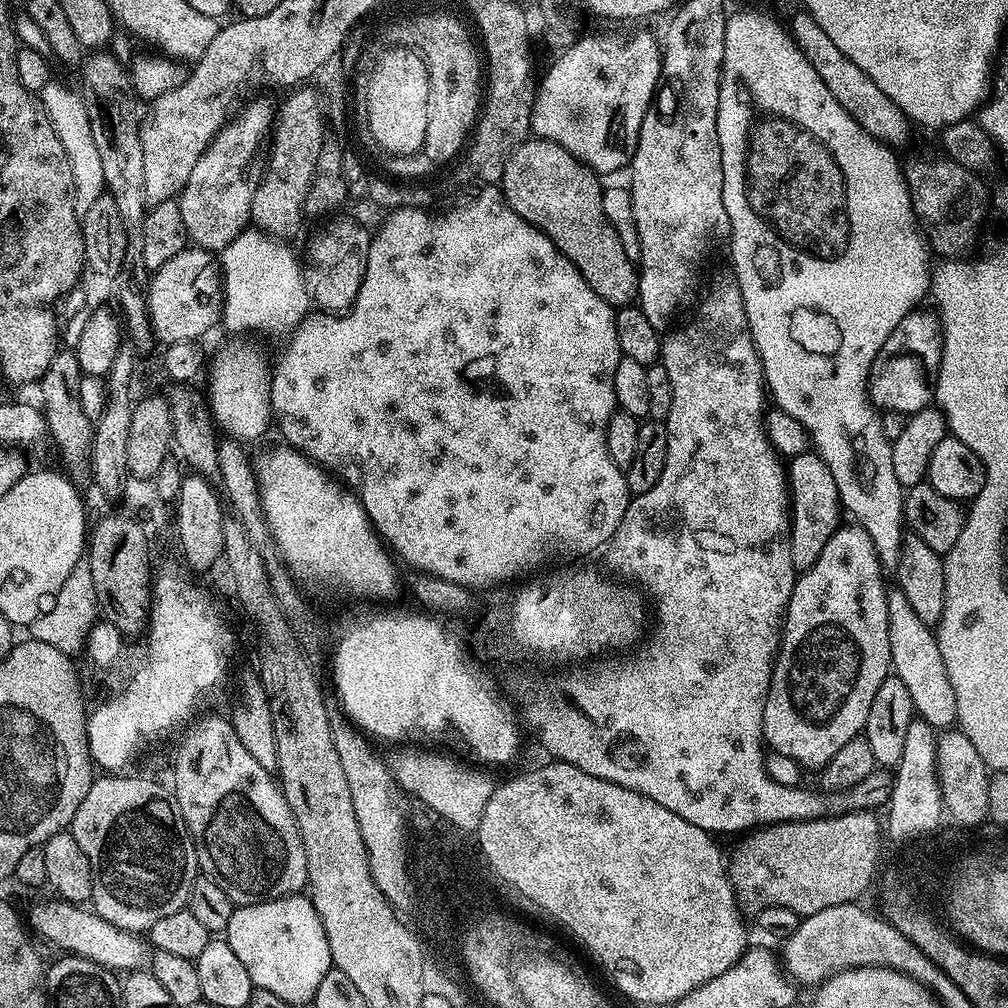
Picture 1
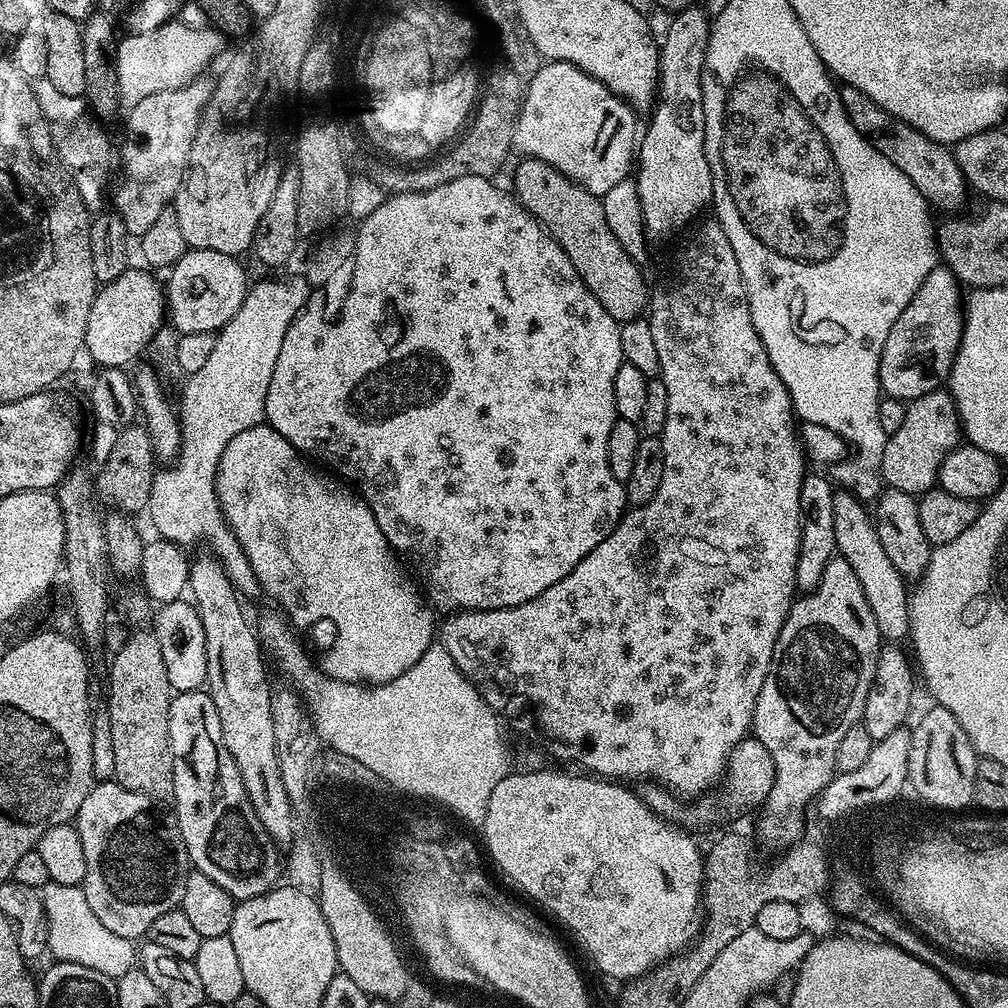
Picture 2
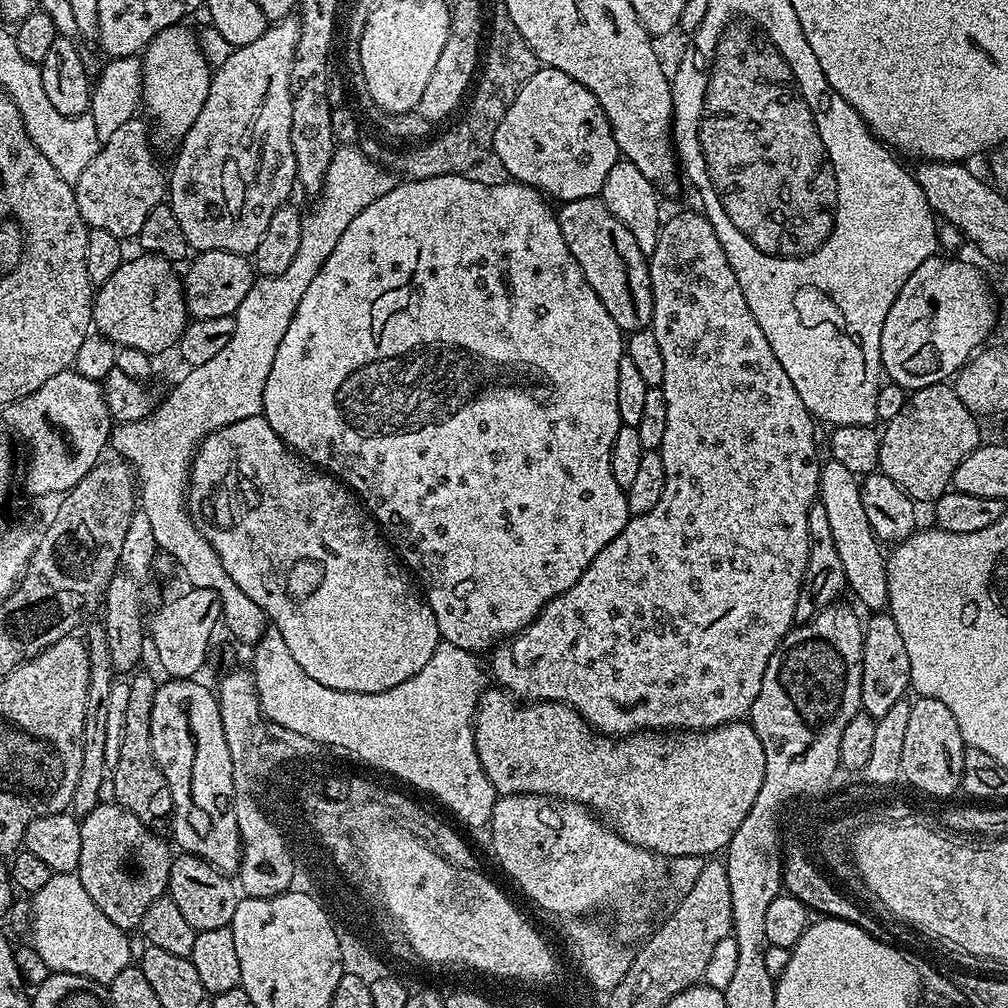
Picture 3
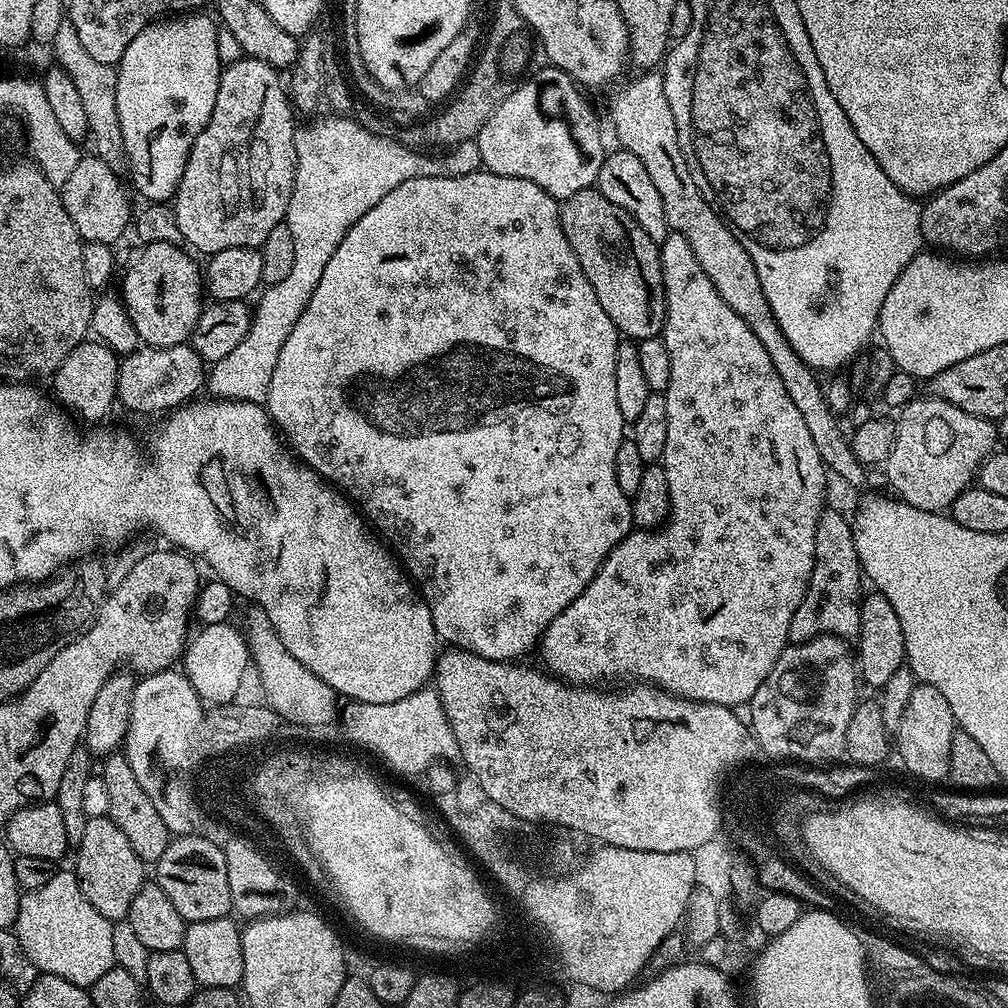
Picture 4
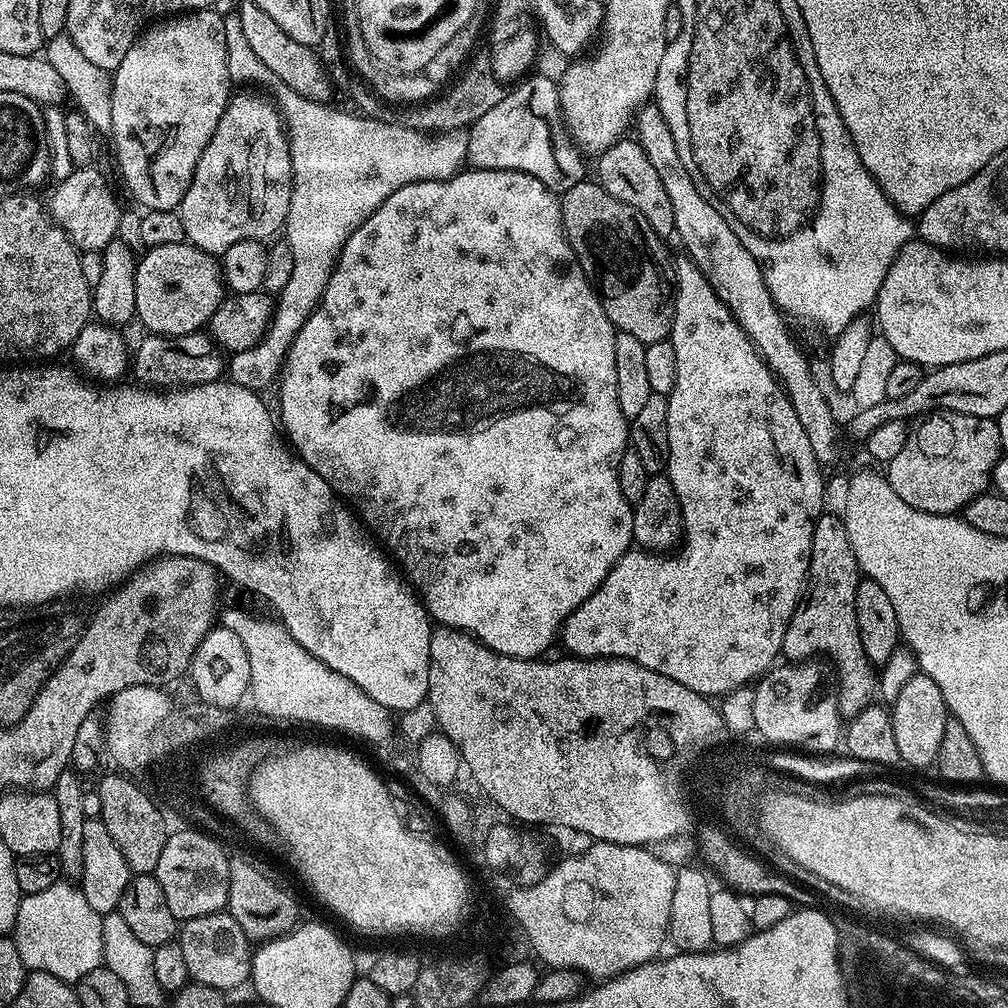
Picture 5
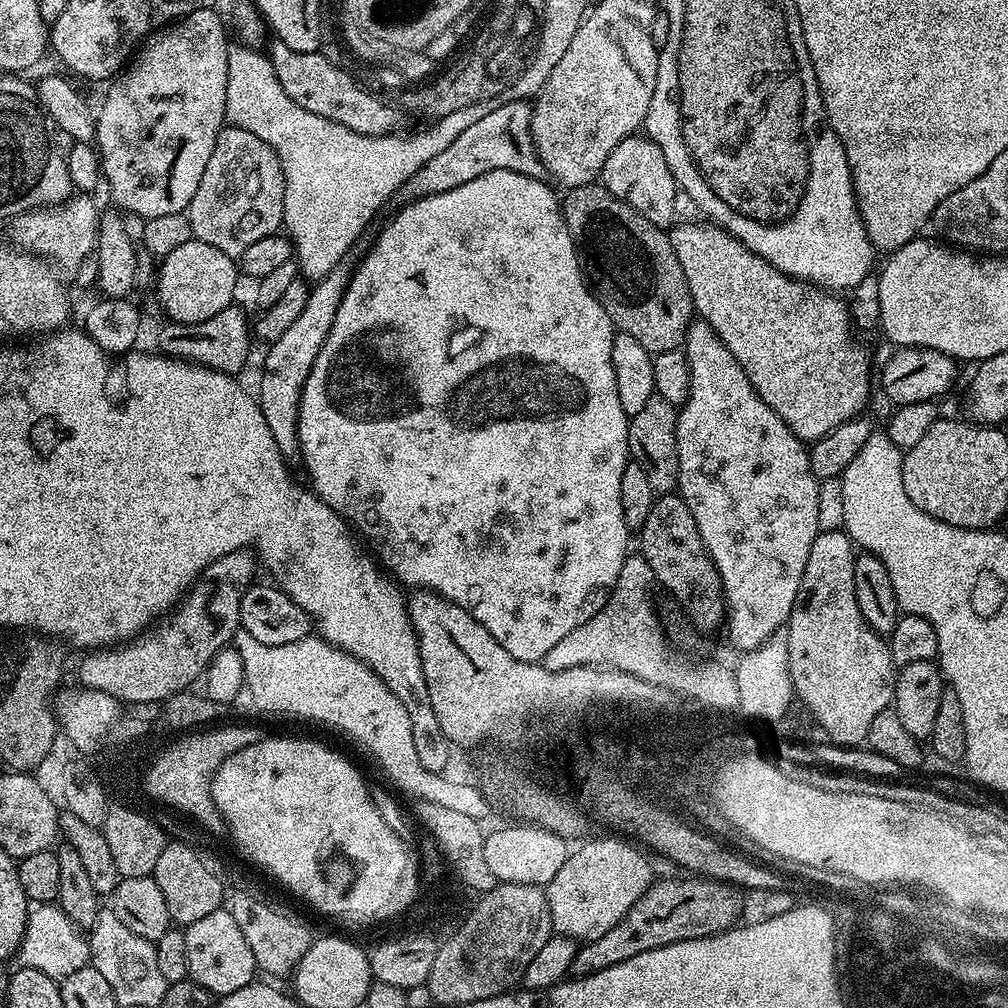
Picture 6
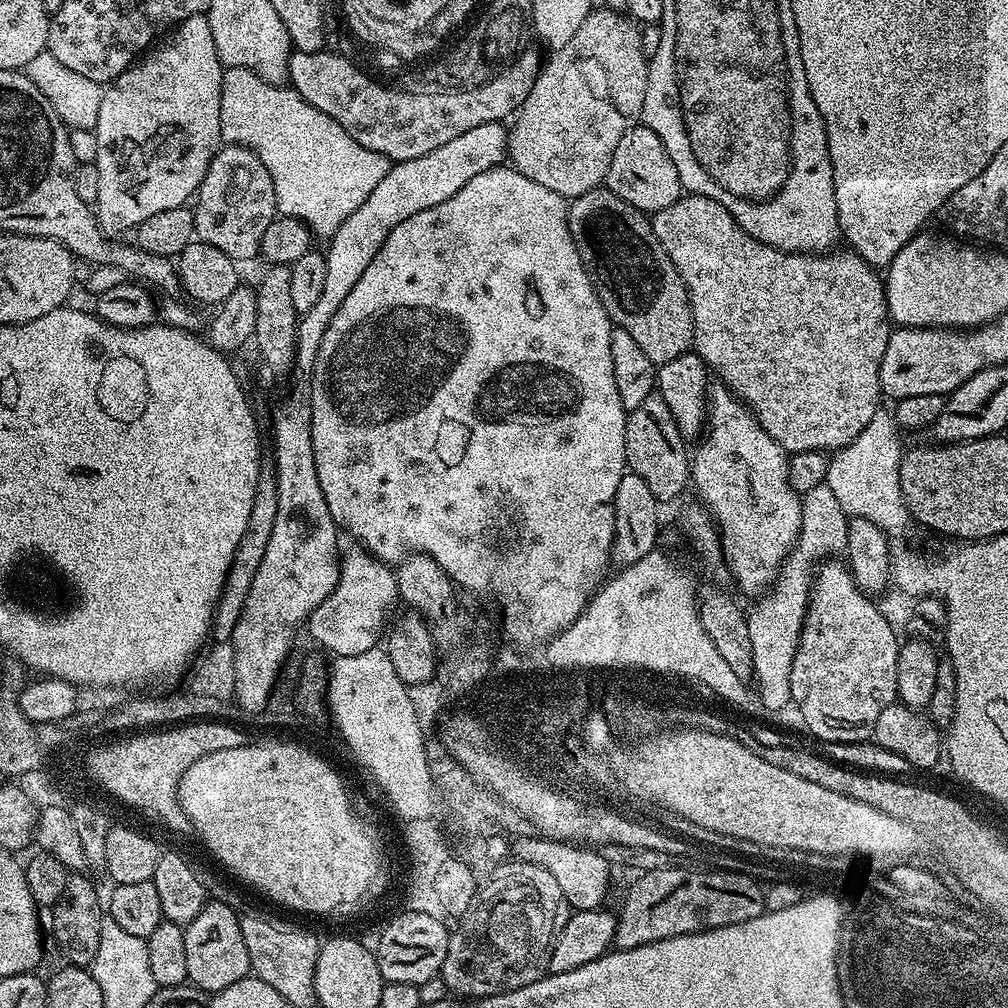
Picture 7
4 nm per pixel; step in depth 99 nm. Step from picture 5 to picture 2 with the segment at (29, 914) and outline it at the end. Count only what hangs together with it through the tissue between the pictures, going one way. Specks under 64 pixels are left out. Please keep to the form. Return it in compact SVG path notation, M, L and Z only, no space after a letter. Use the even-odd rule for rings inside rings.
M49 882L44 885L42 895L47 916L48 950L55 961L87 966L115 980L129 972L136 954L133 943L103 926L90 909L81 885L62 886Z

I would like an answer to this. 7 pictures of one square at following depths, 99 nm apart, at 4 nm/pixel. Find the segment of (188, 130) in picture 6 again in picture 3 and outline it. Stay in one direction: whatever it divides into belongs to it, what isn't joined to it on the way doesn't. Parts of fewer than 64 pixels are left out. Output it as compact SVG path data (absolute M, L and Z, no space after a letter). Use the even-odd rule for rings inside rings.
M182 24L172 25L160 31L145 48L141 63L141 72L144 76L142 100L145 109L148 108L159 134L164 138L174 139L174 142L179 141L188 132L195 118L201 113L209 94L212 73L211 65L200 48L197 33L187 31L184 27Z

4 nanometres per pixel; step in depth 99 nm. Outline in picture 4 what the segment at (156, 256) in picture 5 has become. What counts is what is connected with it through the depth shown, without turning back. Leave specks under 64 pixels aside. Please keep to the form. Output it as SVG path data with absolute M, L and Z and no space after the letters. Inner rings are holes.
M154 242L145 244L139 249L136 261L128 268L124 276L124 294L122 301L129 314L130 322L140 336L141 341L150 348L165 348L189 343L192 331L198 322L200 313L206 307L206 280L202 275L202 268L187 256L185 249L170 242Z

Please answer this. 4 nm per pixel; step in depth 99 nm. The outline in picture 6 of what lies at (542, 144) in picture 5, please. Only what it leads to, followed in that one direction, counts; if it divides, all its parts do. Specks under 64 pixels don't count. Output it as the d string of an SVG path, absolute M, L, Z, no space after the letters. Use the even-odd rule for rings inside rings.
M504 100L473 124L459 129L454 142L450 142L438 158L430 158L418 174L408 179L406 192L412 198L442 194L494 170L510 170L534 177L541 175L542 165L532 141L532 104L527 100Z

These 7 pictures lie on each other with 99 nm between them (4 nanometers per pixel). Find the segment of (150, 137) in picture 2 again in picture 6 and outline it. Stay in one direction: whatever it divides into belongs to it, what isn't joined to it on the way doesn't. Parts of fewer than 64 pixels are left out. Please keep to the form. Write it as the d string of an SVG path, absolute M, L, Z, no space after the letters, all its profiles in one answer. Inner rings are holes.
M76 194L63 204L35 208L32 212L13 216L10 220L13 236L11 239L17 248L47 258L61 273L74 274L84 267L85 258L93 255L97 249L96 236L99 234L102 212L101 209L96 209L92 199L88 194Z

